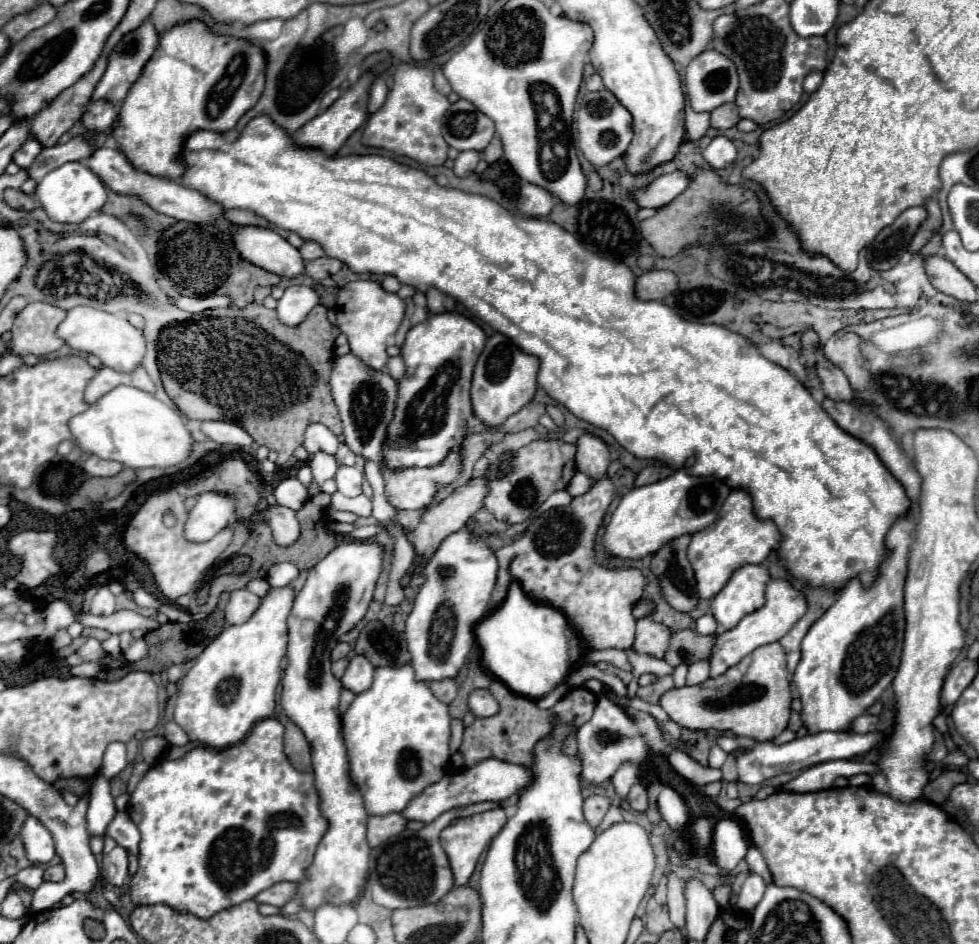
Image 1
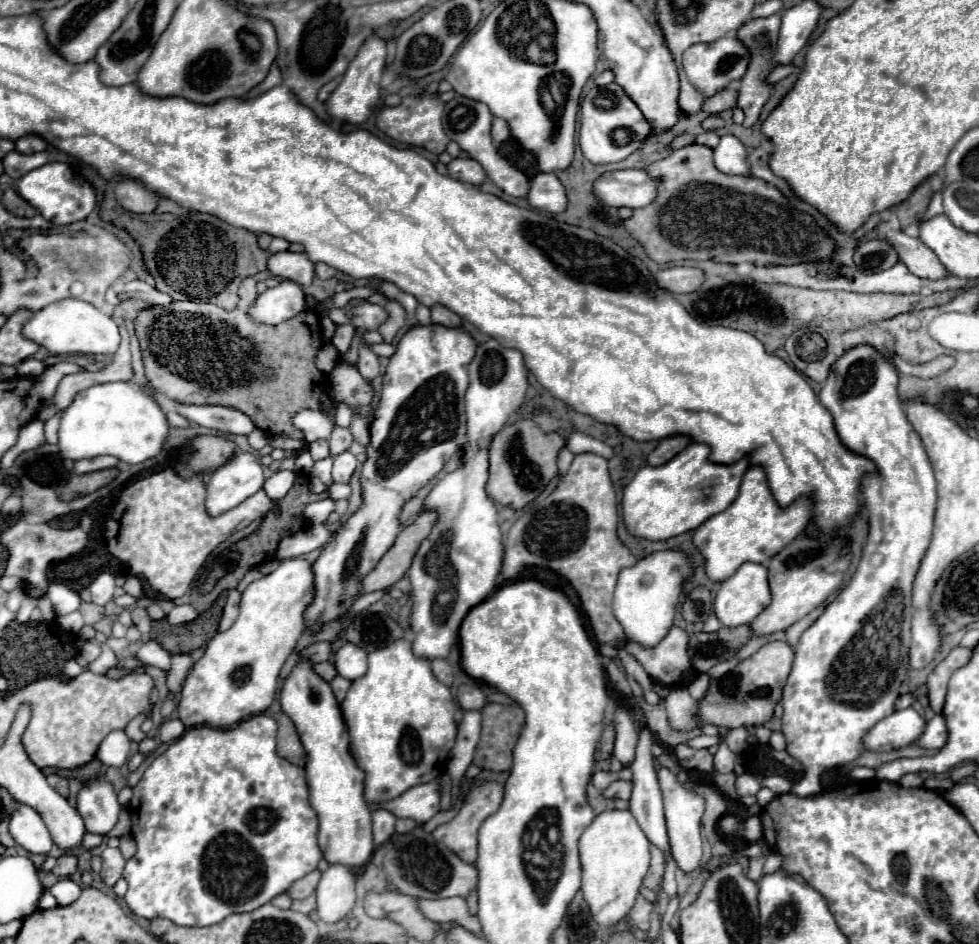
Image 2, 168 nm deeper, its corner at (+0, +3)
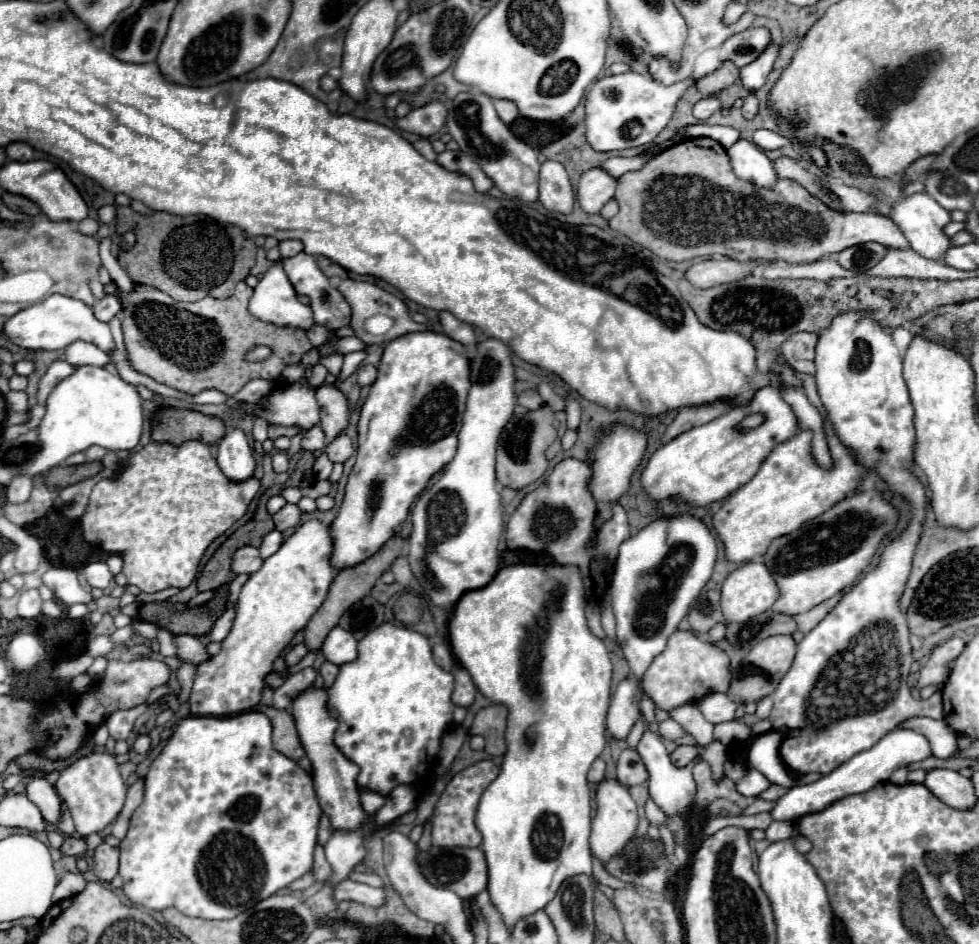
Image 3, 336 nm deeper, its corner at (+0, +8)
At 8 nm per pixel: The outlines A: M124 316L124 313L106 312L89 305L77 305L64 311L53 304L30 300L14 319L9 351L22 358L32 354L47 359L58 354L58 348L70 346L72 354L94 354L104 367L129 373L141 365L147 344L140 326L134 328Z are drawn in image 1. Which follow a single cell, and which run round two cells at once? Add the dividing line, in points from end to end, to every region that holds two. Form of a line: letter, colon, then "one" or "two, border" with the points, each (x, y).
A: two, border (66, 311), (56, 329), (56, 334), (63, 342), (64, 347)

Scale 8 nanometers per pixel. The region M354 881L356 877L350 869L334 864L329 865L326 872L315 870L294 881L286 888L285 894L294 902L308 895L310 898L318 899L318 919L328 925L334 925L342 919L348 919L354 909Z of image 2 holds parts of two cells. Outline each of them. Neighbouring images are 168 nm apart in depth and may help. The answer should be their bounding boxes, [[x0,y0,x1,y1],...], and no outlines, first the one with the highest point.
[[313,865,356,925],[285,870,321,902]]

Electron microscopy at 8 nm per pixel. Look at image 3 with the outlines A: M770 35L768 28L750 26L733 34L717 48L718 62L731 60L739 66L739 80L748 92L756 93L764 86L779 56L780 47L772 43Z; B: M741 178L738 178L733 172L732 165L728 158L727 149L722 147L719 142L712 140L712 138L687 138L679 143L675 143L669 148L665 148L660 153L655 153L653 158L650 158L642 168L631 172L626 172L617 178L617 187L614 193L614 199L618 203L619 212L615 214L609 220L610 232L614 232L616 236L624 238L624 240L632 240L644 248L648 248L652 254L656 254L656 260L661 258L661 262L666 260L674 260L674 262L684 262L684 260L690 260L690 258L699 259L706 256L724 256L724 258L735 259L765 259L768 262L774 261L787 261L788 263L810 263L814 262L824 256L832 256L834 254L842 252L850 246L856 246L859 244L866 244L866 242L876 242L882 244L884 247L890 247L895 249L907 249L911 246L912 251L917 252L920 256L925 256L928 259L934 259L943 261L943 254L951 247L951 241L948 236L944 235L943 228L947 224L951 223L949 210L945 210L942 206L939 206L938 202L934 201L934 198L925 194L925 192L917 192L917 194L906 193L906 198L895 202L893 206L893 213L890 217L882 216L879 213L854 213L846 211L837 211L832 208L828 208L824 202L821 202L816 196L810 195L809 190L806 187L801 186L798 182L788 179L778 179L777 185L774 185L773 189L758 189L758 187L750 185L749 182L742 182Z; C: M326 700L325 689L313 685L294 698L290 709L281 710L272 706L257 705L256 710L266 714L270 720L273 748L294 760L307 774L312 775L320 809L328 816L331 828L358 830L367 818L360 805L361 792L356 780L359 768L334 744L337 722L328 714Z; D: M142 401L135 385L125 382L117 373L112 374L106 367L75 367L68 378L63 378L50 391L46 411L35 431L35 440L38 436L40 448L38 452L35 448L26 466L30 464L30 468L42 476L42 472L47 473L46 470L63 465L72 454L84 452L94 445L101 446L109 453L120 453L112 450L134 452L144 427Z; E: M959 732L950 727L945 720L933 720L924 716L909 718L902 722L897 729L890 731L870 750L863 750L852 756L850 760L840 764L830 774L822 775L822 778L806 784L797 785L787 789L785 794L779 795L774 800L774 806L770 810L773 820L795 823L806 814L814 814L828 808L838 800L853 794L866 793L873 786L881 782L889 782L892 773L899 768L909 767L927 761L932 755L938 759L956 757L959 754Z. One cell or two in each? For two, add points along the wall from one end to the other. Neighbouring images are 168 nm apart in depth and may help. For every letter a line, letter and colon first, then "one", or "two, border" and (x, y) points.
A: two, border (771, 42), (755, 59), (739, 68)
B: two, border (890, 217), (900, 231), (909, 245)
C: two, border (290, 709), (301, 746), (312, 766), (311, 774)
D: one
E: two, border (899, 727), (908, 726), (920, 732), (929, 743), (933, 754)

